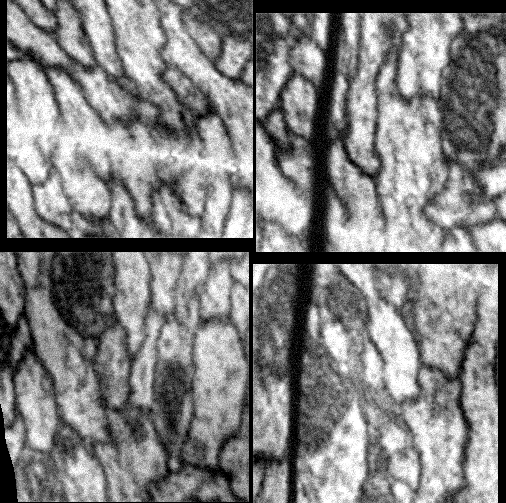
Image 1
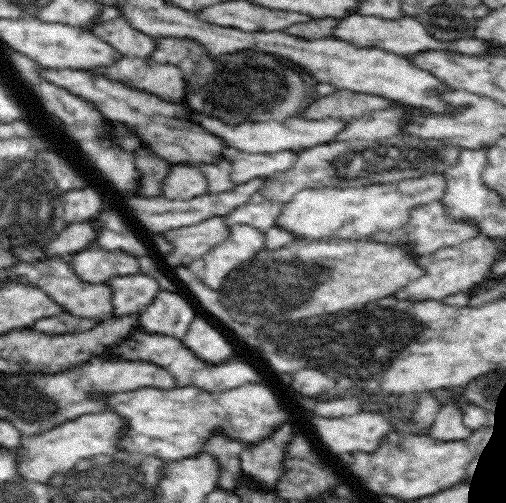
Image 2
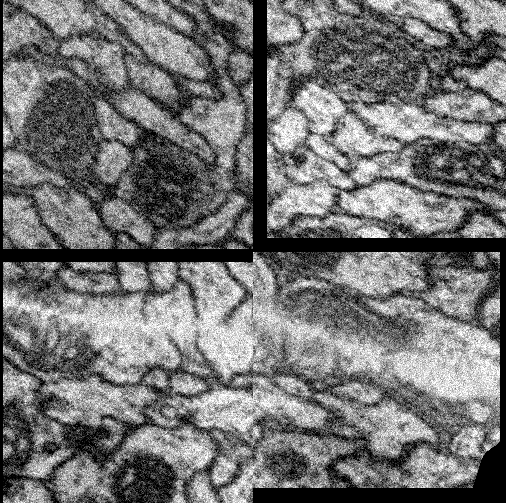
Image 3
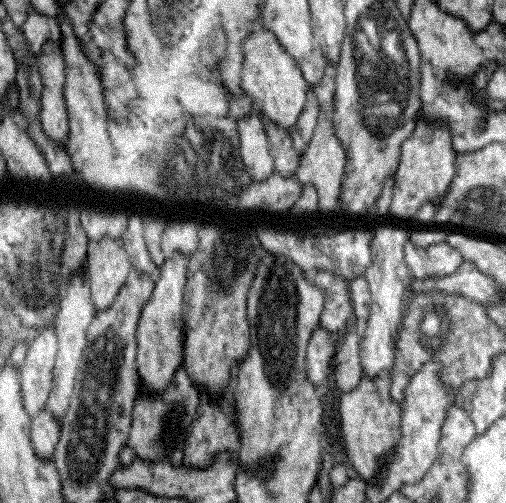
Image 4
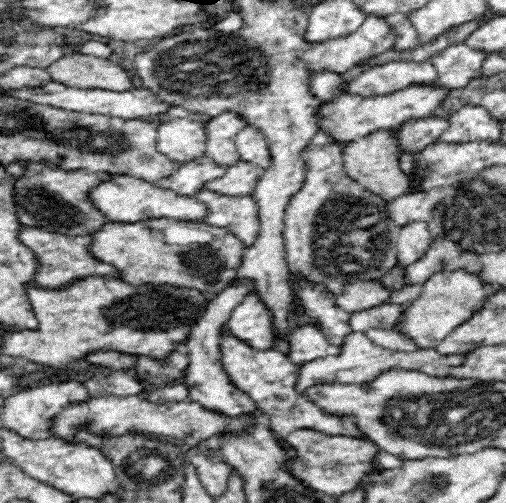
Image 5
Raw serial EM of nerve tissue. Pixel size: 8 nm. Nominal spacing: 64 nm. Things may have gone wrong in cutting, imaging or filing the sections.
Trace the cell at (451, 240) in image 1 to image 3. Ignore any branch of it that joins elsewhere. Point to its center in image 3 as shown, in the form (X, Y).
(237, 498)

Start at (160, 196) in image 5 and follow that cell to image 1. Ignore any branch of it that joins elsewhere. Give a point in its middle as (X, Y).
(223, 381)

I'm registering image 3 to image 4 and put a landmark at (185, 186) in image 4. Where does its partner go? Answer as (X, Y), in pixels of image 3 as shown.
(187, 176)

